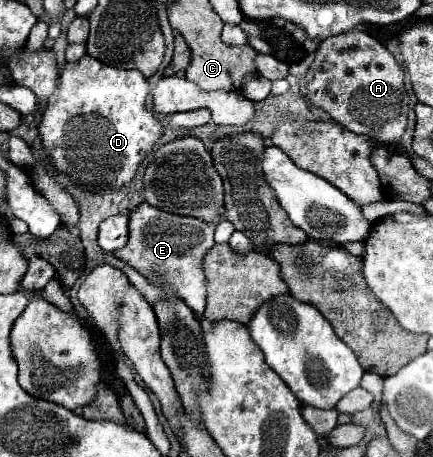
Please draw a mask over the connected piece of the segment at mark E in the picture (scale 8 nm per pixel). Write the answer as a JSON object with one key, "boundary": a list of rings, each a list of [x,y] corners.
{"boundary":[[[142,202],[130,212],[128,224],[128,244],[114,252],[114,256],[138,270],[144,278],[154,280],[156,276],[164,278],[166,288],[180,296],[196,314],[204,314],[206,306],[206,276],[202,270],[202,262],[206,252],[214,246],[214,228],[222,220],[218,216],[216,222],[202,222],[198,218],[176,216],[158,208],[152,208],[148,202]]]}

